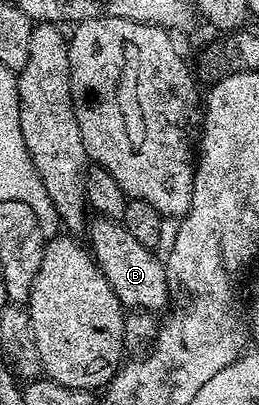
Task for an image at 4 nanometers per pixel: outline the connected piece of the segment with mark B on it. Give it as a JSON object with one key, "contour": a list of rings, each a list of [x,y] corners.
{"contour":[[[94,216],[87,225],[88,244],[97,258],[97,265],[103,271],[107,283],[111,283],[111,291],[120,299],[126,310],[145,310],[160,314],[160,309],[171,301],[171,286],[166,262],[157,258],[154,250],[138,243],[131,231],[121,221],[112,221],[106,217]]]}

